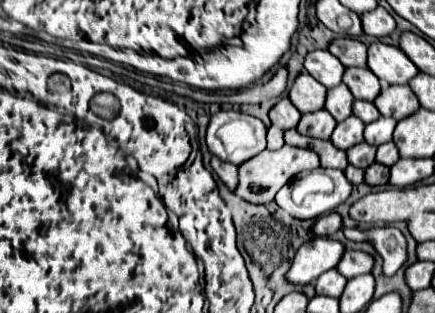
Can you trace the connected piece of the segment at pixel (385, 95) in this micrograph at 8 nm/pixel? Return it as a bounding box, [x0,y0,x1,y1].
[373,85,419,121]

